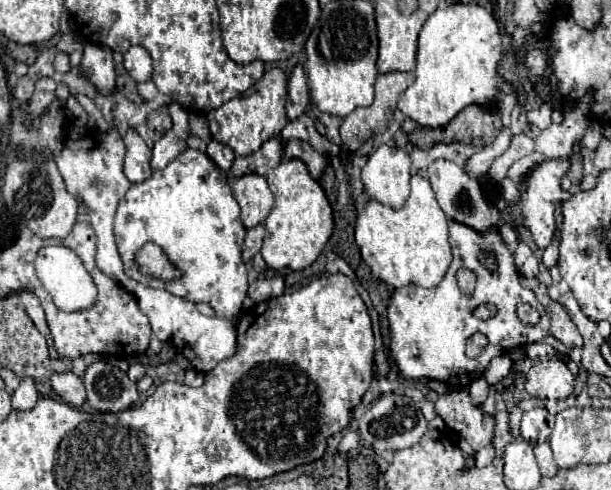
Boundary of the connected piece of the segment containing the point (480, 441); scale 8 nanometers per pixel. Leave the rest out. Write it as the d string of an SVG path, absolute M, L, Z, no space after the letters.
M467 391L445 393L435 401L437 415L447 423L449 429L459 433L473 451L489 445L493 441L494 416L485 414L482 409L471 405Z

